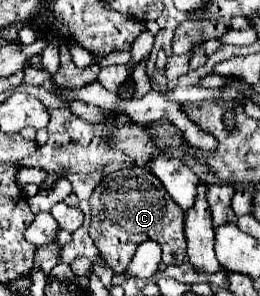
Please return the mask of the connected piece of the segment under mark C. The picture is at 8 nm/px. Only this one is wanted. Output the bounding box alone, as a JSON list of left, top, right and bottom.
[89,166,187,274]

